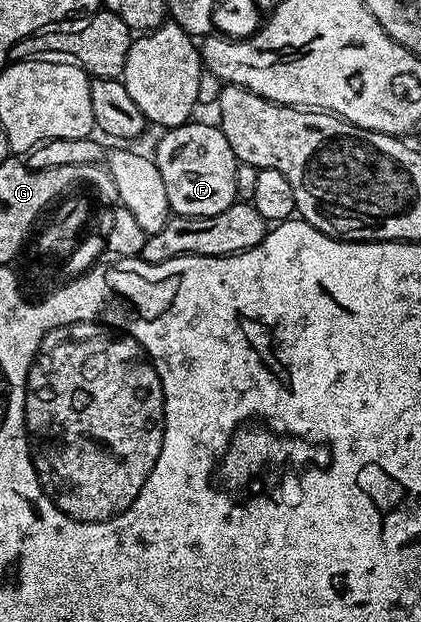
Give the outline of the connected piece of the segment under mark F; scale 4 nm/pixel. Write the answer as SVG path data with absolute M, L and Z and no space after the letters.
M198 120L165 130L152 150L160 179L164 179L164 191L168 191L171 214L179 217L220 215L220 211L235 204L238 195L236 171L240 162L232 147L228 147L228 139L217 124L205 125Z

